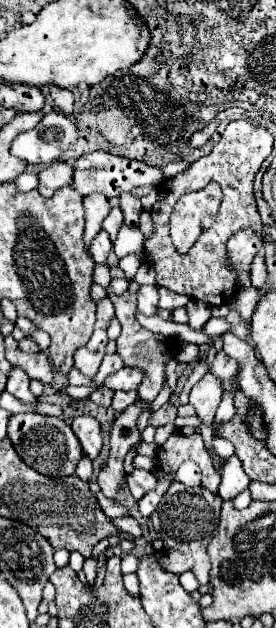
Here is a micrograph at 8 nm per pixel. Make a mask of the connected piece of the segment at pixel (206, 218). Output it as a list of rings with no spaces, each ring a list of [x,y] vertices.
[[[209,184],[199,192],[181,196],[171,214],[171,238],[179,252],[187,252],[191,244],[215,222],[221,200],[219,184]]]

